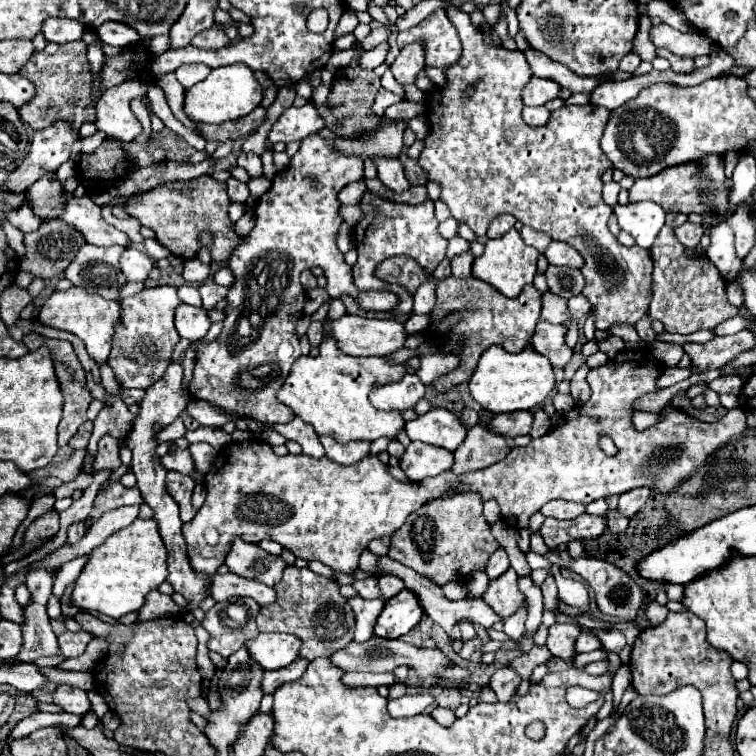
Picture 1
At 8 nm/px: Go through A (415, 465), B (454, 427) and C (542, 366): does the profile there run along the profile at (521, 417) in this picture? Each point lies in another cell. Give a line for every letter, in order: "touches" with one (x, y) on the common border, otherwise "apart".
A: apart
B: apart
C: touches (512, 410)

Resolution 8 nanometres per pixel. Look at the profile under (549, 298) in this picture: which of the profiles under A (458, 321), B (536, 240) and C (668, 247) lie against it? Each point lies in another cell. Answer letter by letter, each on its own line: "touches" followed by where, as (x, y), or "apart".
A: touches (540, 306)
B: apart
C: apart

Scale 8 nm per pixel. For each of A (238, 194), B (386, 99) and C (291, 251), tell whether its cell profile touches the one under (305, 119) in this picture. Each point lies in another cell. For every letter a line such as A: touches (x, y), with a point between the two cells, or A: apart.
A: apart
B: apart
C: touches (308, 136)

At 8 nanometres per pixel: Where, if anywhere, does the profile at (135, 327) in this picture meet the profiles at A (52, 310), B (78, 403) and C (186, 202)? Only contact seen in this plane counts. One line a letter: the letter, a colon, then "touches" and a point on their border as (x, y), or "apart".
A: touches (114, 329)
B: apart
C: apart

